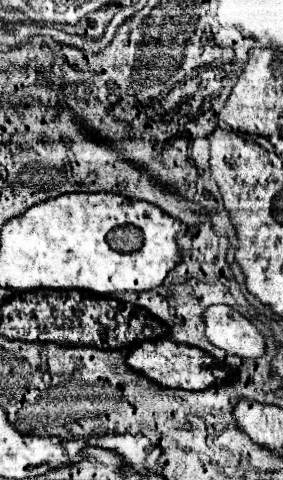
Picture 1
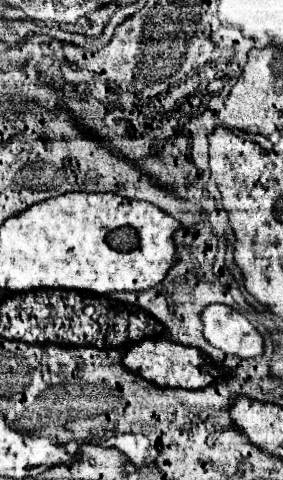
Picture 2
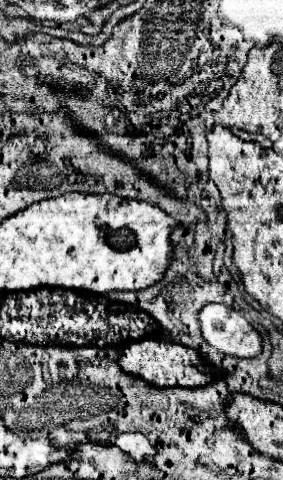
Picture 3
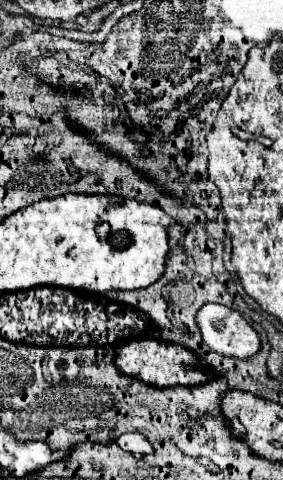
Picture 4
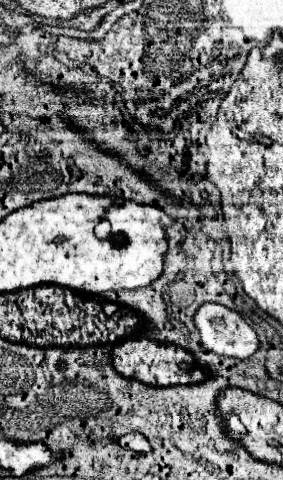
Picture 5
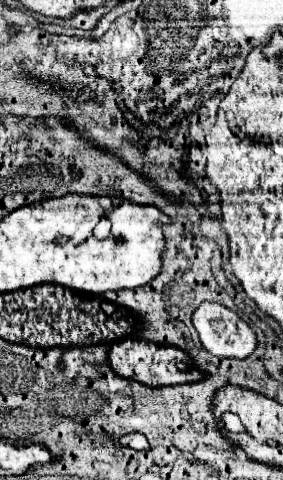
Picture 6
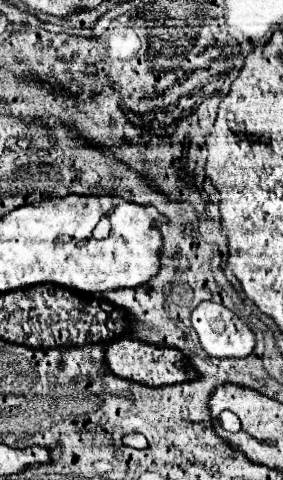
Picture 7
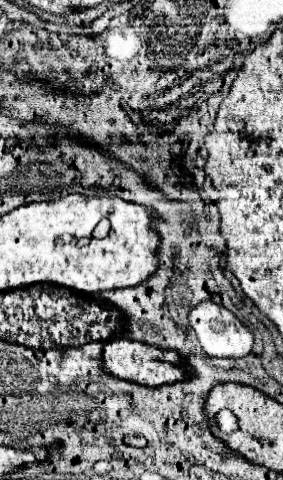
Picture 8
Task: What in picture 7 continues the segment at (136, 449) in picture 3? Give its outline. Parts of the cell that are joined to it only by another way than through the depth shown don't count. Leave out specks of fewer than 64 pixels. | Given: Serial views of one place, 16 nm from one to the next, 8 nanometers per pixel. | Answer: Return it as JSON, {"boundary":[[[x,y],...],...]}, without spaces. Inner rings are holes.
{"boundary":[[[128,434],[128,436],[122,438],[122,444],[130,446],[130,448],[140,448],[140,450],[148,448],[148,442],[146,442],[146,438],[142,434]]]}

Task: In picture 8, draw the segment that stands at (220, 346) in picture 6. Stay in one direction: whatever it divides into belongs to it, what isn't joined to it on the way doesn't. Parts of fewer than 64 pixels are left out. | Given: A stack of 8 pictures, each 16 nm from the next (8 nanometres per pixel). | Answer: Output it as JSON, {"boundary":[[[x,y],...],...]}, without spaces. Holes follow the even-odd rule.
{"boundary":[[[200,302],[190,312],[190,324],[208,356],[244,358],[252,352],[254,334],[222,304]]]}

